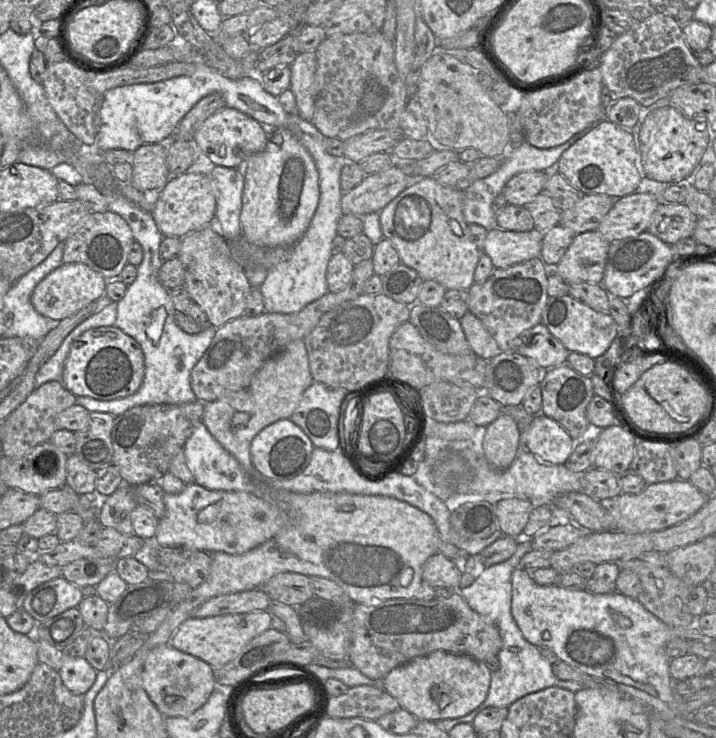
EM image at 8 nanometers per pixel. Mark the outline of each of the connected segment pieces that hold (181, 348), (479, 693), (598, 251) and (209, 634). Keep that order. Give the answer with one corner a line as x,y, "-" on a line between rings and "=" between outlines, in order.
85,159
96,173
104,177
95,180
95,186
108,199
109,211
120,215
130,227
134,240
143,249
143,259
137,266
136,279
128,285
124,297
117,301
117,315
114,326
132,337
140,345
144,356
144,378
139,389
132,395
110,401
90,397
77,397
76,404
87,411
109,413
119,416
132,407
146,404
190,403
197,400
190,384
190,373
212,342
217,328
208,325
202,332
190,334
175,323
176,309
167,289
159,282
159,269
163,264
160,257
160,244
164,239
150,212
132,203
114,187
113,179
107,176
107,166
95,164
=
437,650
395,667
381,686
418,720
437,721
459,718
476,709
486,699
490,681
491,672
484,661
=
598,231
576,235
552,272
567,284
601,284
610,243
=
268,610
207,618
191,616
178,626
169,644
182,652
203,660
215,669
233,660
253,638
268,630
272,621
273,616

